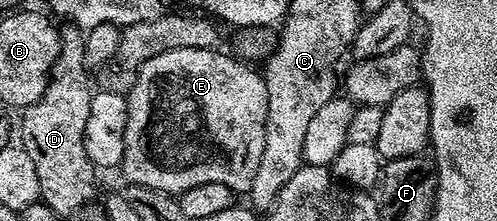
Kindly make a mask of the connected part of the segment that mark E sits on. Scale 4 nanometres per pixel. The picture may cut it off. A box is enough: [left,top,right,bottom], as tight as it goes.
[119,47,268,197]

